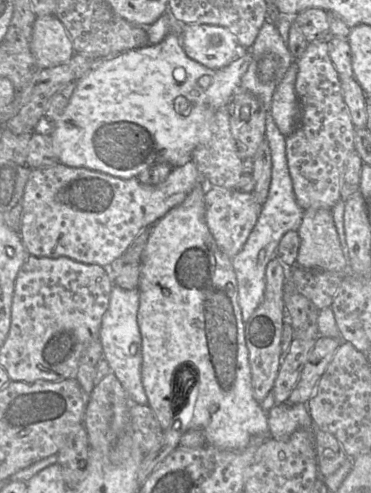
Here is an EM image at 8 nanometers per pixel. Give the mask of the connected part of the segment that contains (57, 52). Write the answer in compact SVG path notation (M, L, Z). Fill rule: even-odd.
M55 15L36 18L30 48L38 69L61 65L75 53L64 25Z

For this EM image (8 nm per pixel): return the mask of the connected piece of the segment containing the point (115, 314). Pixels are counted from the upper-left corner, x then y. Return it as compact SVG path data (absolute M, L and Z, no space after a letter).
M113 285L109 305L102 317L99 340L103 349L103 358L126 391L131 403L148 404L142 377L142 339L137 322L139 308L138 289L126 290Z

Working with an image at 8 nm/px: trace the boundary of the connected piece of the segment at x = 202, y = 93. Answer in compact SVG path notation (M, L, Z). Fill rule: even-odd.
M169 33L163 41L158 44L147 45L142 48L127 50L109 58L100 60L91 70L89 70L83 77L76 81L75 90L70 98L70 101L65 108L62 116L58 121L53 123L48 130L54 152L61 164L69 167L87 168L109 174L121 179L131 179L137 177L142 171L147 169L153 164L164 162L174 167L183 166L192 158L192 152L199 145L206 145L210 138L209 124L211 119L214 118L215 113L222 106L228 105L233 95L241 89L241 79L247 71L249 64L252 61L250 49L241 49L239 54L227 66L212 70L206 68L202 64L189 58L183 50L181 44L181 36L177 33ZM203 75L210 75L212 77L211 84L207 88L202 88L198 85L198 79Z

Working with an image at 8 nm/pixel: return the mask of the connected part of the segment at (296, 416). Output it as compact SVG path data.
M305 403L275 404L268 412L270 437L287 440L298 429L312 429L314 423Z

